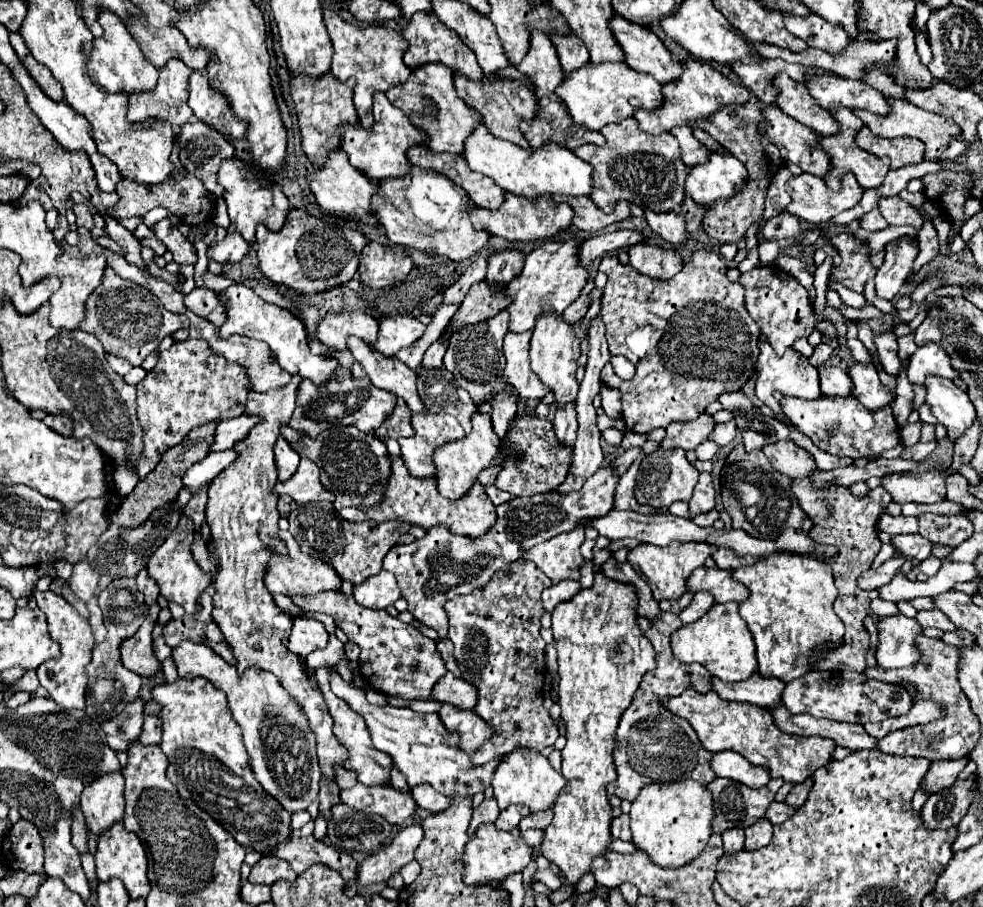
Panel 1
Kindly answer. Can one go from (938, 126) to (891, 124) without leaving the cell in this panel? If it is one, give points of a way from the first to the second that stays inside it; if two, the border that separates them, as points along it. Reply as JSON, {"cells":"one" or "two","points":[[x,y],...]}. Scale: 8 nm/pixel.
{"cells":"one","points":[[915,126]]}

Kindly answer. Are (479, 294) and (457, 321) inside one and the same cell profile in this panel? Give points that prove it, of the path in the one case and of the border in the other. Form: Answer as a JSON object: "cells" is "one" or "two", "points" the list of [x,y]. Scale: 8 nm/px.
{"cells":"one","points":[[468,308]]}

